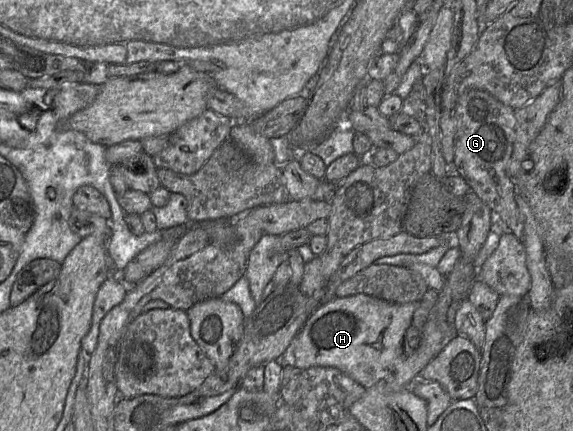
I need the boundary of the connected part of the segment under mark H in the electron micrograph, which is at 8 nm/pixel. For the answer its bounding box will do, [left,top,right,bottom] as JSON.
[282,294,450,391]

